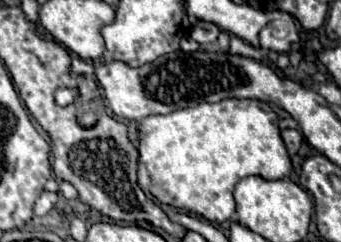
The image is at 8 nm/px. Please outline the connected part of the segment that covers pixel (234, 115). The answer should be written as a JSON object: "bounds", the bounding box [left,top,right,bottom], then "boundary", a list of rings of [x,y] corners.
{"bounds":[137,98,291,222],"boundary":[[[225,98],[217,104],[197,104],[175,110],[165,116],[147,116],[139,122],[139,162],[137,174],[141,190],[155,196],[161,204],[183,208],[209,222],[225,222],[235,214],[235,184],[245,176],[263,176],[265,180],[283,180],[291,172],[291,160],[277,126],[279,118],[261,100]]]}

